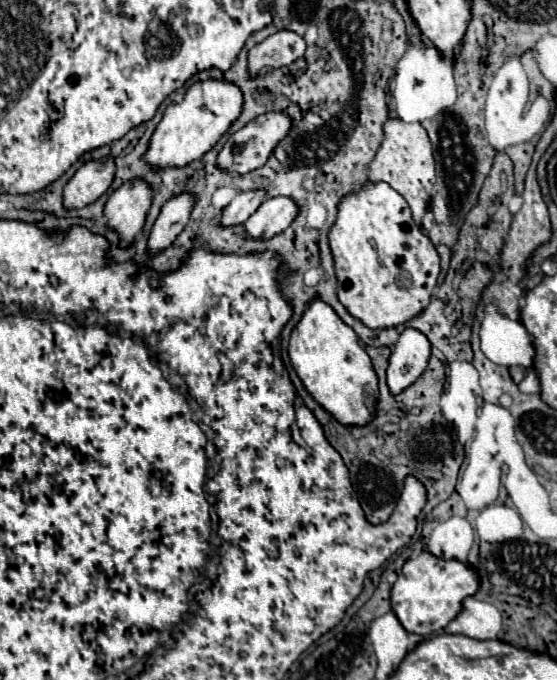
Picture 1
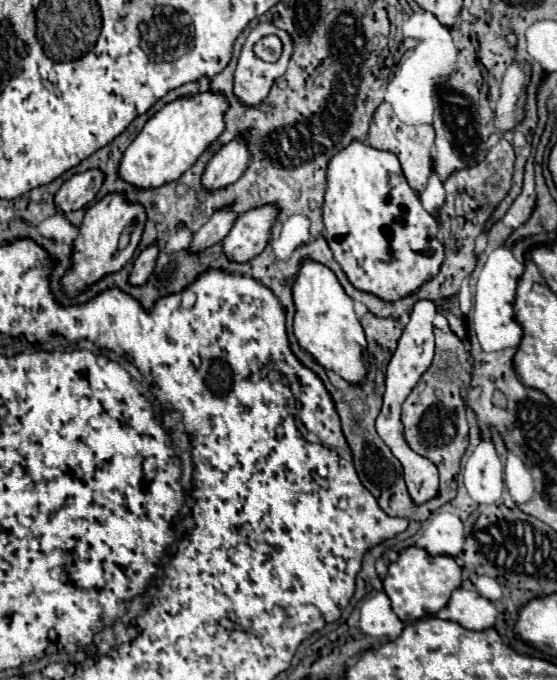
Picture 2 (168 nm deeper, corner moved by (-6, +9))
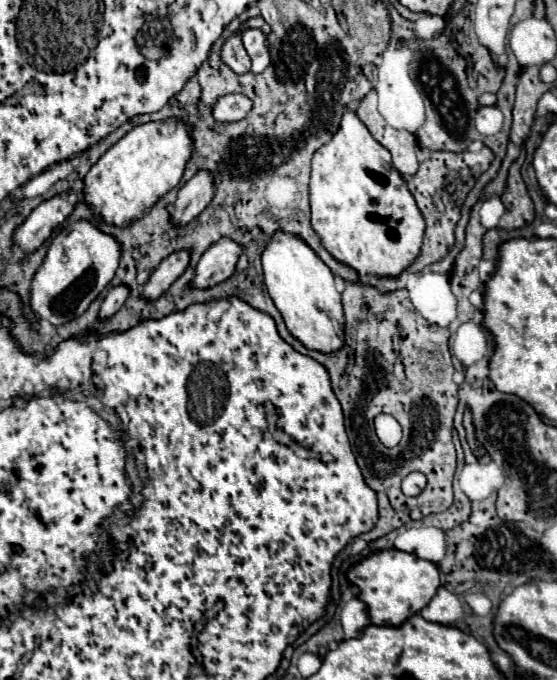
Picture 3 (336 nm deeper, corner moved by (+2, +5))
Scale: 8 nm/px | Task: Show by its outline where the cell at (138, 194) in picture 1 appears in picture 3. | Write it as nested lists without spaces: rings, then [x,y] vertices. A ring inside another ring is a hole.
[[[88,221],[66,225],[54,237],[42,265],[32,277],[30,307],[38,313],[42,321],[48,321],[50,325],[62,325],[80,317],[112,281],[118,259],[120,243],[110,235],[104,235]]]

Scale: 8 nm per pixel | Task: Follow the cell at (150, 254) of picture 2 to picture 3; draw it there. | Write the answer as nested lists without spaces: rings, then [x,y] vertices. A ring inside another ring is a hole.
[[[124,285],[112,287],[112,289],[108,291],[108,295],[106,295],[100,311],[98,311],[98,319],[100,319],[100,321],[110,319],[110,317],[122,307],[122,303],[126,301],[126,297],[128,297],[128,289],[124,289]]]

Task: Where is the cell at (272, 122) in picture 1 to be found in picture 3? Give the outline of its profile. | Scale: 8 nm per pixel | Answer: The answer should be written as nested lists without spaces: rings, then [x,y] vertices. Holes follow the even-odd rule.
[[[196,173],[196,177],[192,177],[178,191],[176,203],[172,205],[172,211],[170,211],[170,223],[178,227],[188,225],[210,205],[212,193],[214,193],[212,177],[208,177],[208,173]]]

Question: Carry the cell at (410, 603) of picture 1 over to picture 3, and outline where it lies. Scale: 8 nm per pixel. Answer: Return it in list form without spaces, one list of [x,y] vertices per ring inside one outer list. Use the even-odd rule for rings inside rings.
[[[386,549],[386,551],[372,553],[364,561],[352,565],[346,571],[346,579],[360,589],[358,599],[366,603],[370,623],[372,625],[390,625],[390,627],[400,627],[412,613],[420,613],[424,609],[424,605],[428,605],[428,601],[434,597],[434,593],[440,587],[440,571],[438,571],[438,567],[434,563],[424,561],[424,559],[420,559],[420,557],[412,555],[412,553],[398,551],[398,549]]]

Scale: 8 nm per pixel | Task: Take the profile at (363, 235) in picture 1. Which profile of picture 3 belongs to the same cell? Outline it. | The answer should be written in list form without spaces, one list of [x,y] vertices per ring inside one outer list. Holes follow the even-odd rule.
[[[346,107],[342,121],[332,139],[322,145],[312,157],[312,179],[310,179],[310,207],[312,207],[312,227],[322,239],[322,245],[346,265],[354,267],[360,275],[400,275],[410,267],[420,253],[424,237],[424,219],[412,193],[408,191],[402,175],[392,165],[390,151],[382,147],[358,119],[352,107]]]

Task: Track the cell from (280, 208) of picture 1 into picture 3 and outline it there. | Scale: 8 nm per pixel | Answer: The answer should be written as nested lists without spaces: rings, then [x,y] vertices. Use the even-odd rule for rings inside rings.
[[[218,241],[202,255],[202,259],[196,265],[194,279],[188,285],[194,289],[208,289],[226,281],[234,273],[238,257],[240,247],[234,241]]]

